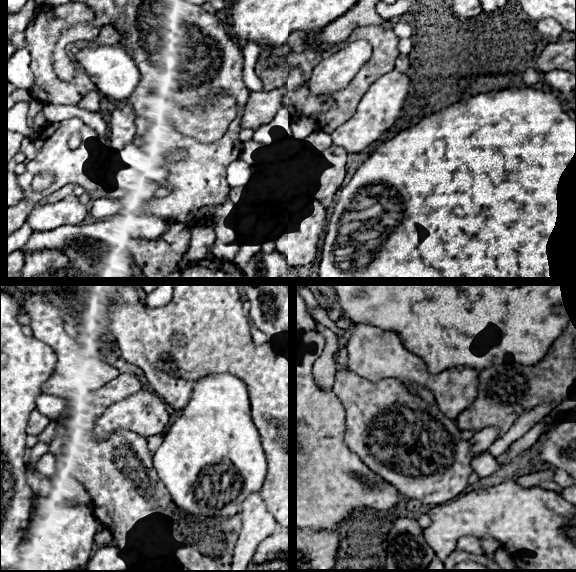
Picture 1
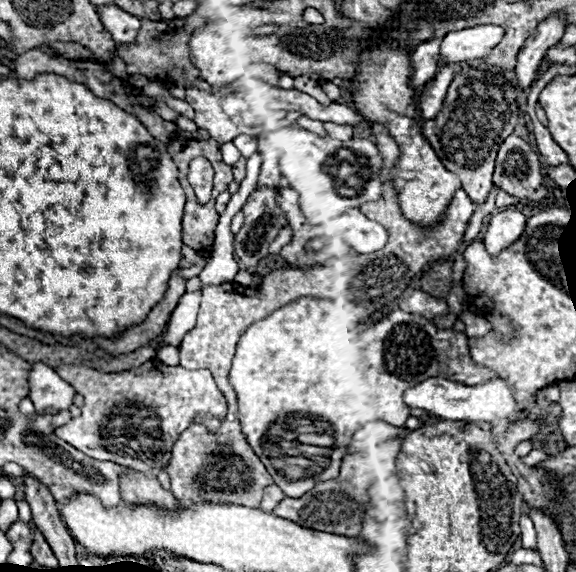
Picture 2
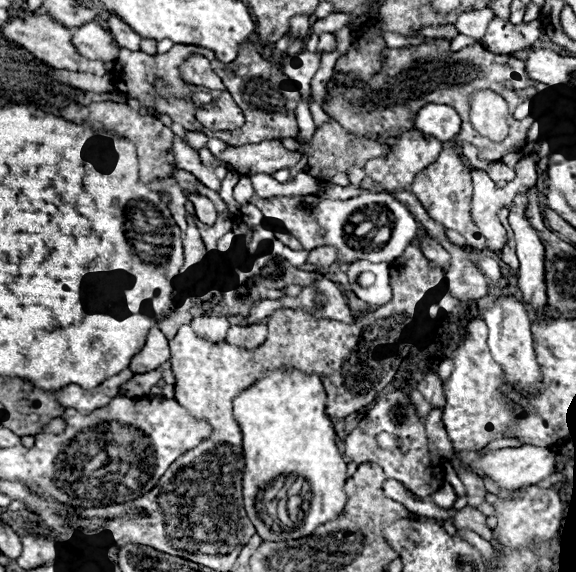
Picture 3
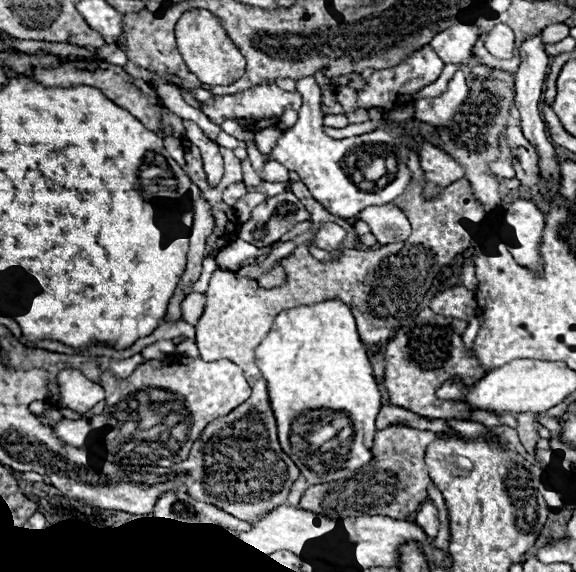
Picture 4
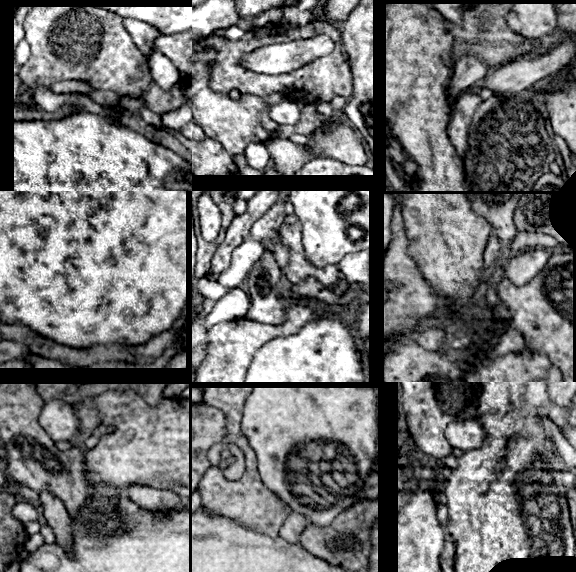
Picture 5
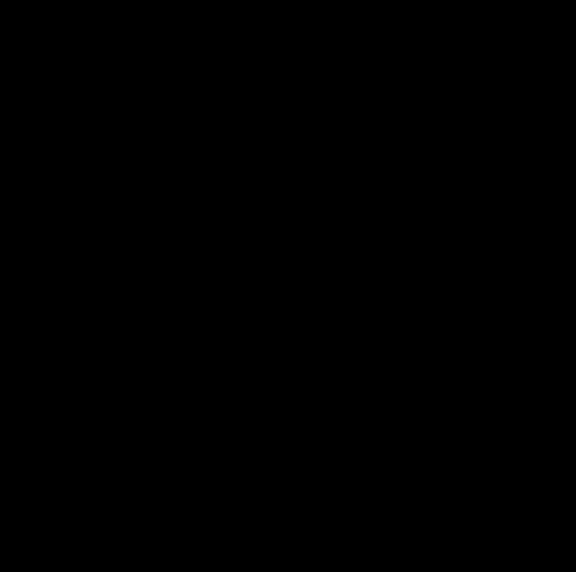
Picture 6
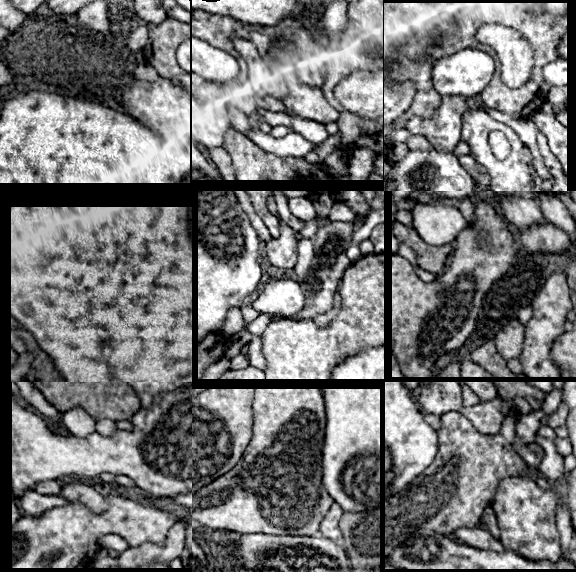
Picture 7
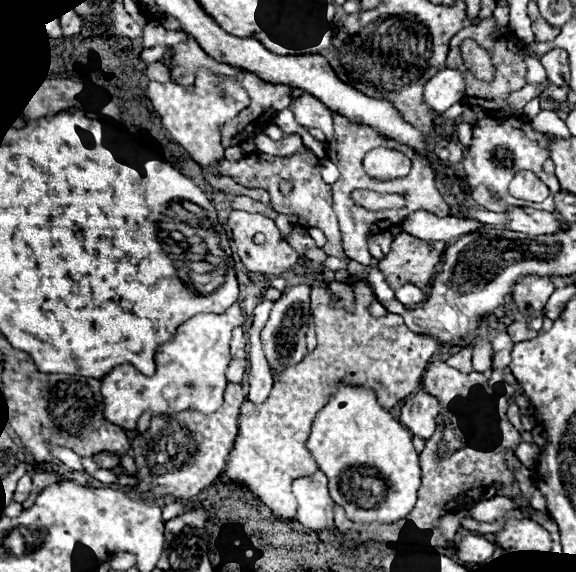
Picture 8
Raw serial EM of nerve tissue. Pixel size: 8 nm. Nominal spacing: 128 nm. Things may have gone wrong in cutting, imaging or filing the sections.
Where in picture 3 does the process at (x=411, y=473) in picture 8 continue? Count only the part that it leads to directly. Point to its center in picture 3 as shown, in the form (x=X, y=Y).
(x=286, y=432)

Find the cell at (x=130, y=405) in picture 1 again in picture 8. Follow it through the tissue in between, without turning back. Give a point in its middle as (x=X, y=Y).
(x=419, y=416)

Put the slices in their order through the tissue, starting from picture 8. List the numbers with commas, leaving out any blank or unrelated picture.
8, 1, 7, 3, 4, 2, 5

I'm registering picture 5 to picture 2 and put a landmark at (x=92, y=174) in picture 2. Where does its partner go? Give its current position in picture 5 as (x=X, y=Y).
(x=109, y=193)

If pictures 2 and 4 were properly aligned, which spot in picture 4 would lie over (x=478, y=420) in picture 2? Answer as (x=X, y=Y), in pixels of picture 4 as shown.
(x=505, y=409)

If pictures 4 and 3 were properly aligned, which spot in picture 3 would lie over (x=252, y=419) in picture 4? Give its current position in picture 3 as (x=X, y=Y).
(x=215, y=467)

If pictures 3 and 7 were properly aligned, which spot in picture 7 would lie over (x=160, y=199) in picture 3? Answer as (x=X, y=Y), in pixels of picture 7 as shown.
(x=214, y=161)

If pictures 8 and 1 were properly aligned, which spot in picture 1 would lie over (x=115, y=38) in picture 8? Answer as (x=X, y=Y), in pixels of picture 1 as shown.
(x=434, y=25)

